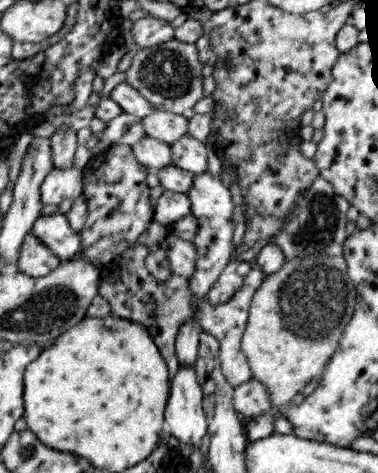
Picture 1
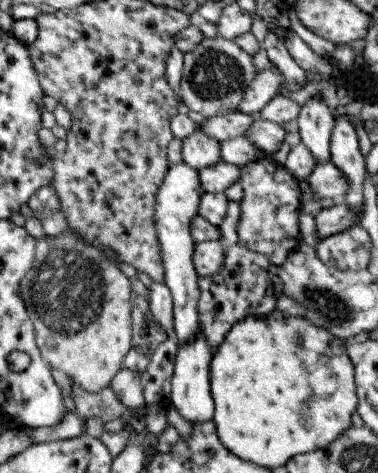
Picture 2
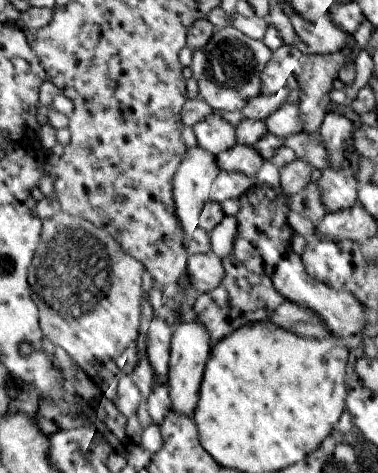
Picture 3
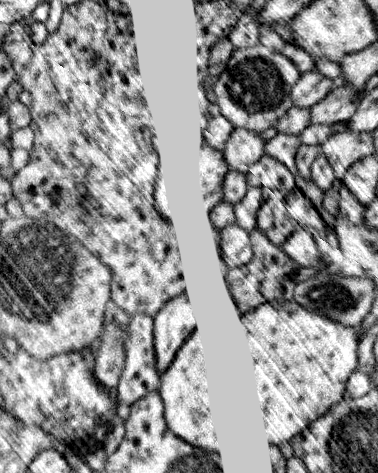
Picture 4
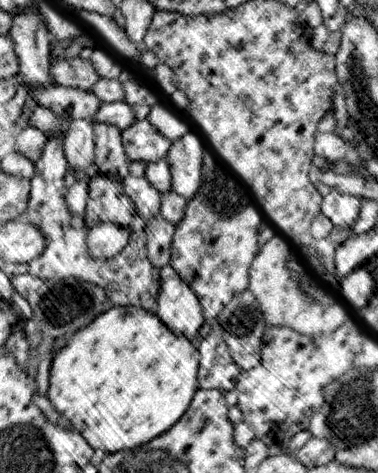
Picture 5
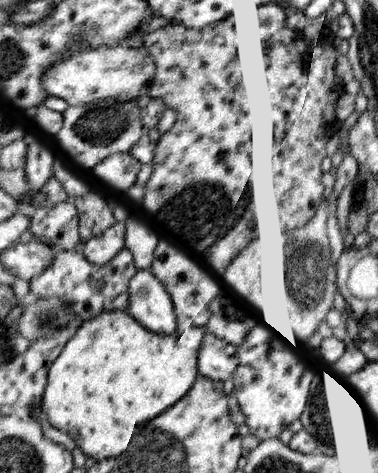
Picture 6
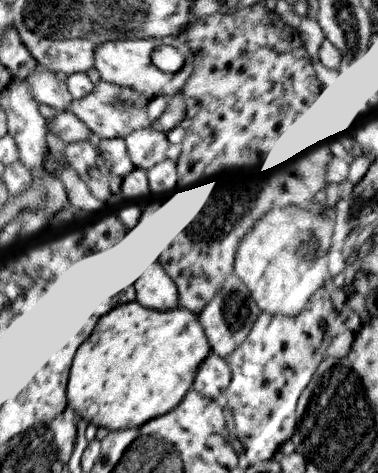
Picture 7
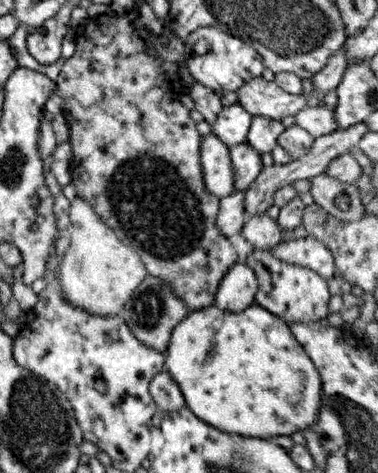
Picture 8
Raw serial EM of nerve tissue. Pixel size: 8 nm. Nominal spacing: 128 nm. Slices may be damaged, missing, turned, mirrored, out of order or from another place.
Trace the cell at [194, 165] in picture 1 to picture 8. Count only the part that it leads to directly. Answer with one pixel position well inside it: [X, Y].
[230, 127]

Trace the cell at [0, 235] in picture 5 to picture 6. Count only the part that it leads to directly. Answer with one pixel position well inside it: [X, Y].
[29, 260]

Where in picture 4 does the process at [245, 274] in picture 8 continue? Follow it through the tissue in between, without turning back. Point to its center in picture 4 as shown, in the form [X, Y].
[177, 317]

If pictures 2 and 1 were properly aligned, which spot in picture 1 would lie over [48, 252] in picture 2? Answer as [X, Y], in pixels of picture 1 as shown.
[331, 252]

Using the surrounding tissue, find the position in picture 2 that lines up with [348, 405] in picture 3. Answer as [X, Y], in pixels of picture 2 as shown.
[356, 392]

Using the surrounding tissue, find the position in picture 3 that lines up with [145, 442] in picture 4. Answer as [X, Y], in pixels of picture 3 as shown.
[173, 460]

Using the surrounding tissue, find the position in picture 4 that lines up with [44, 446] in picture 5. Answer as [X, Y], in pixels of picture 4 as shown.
[335, 431]

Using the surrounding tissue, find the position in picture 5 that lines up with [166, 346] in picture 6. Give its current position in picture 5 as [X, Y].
[182, 336]

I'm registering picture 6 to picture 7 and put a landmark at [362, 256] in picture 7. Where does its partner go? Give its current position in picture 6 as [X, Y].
[353, 272]

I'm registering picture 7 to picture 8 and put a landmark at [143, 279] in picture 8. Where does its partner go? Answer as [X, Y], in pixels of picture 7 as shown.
[233, 268]

